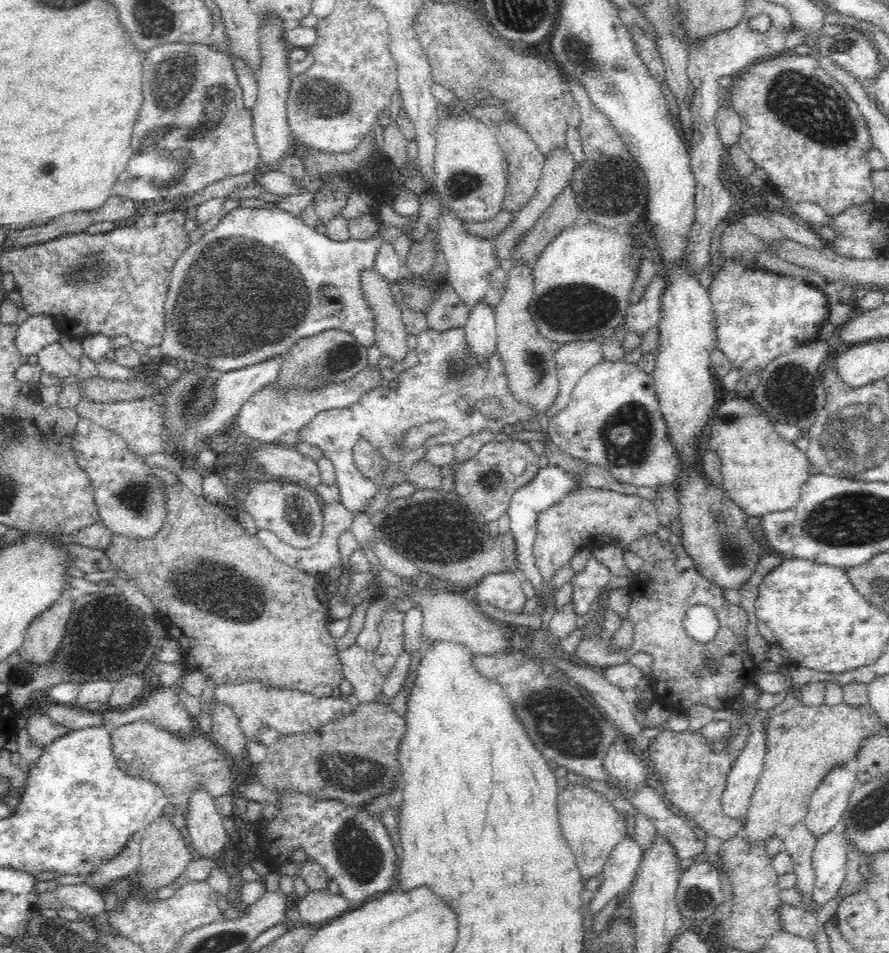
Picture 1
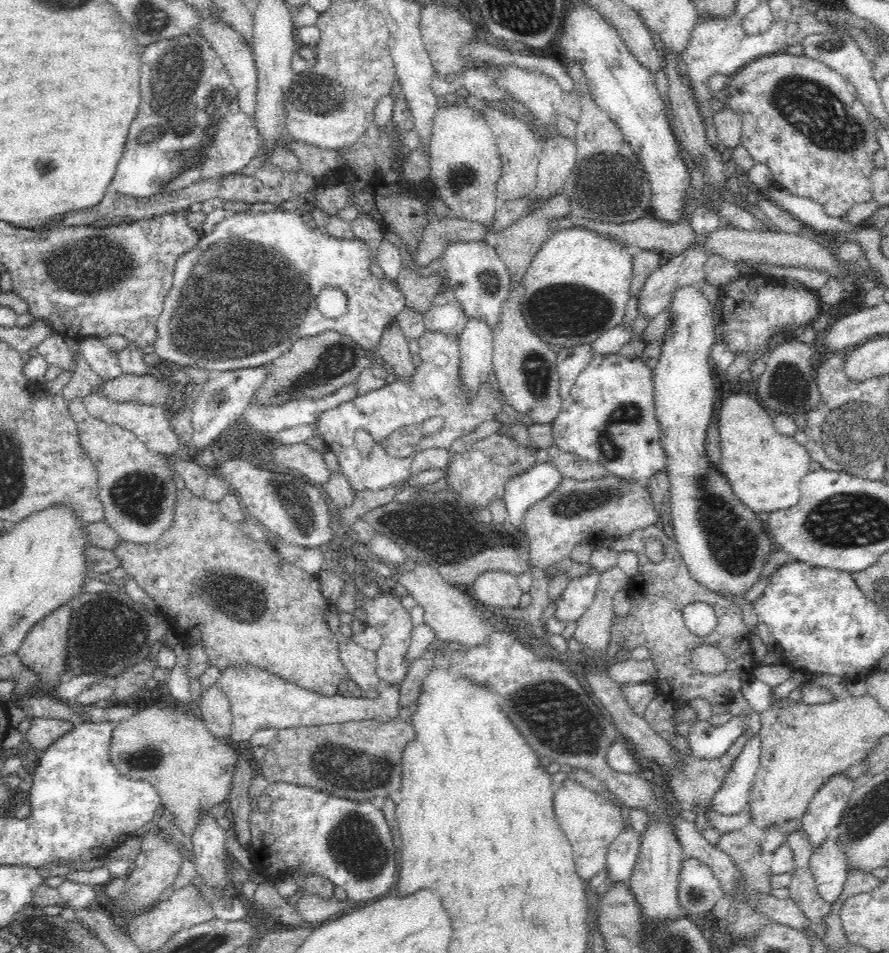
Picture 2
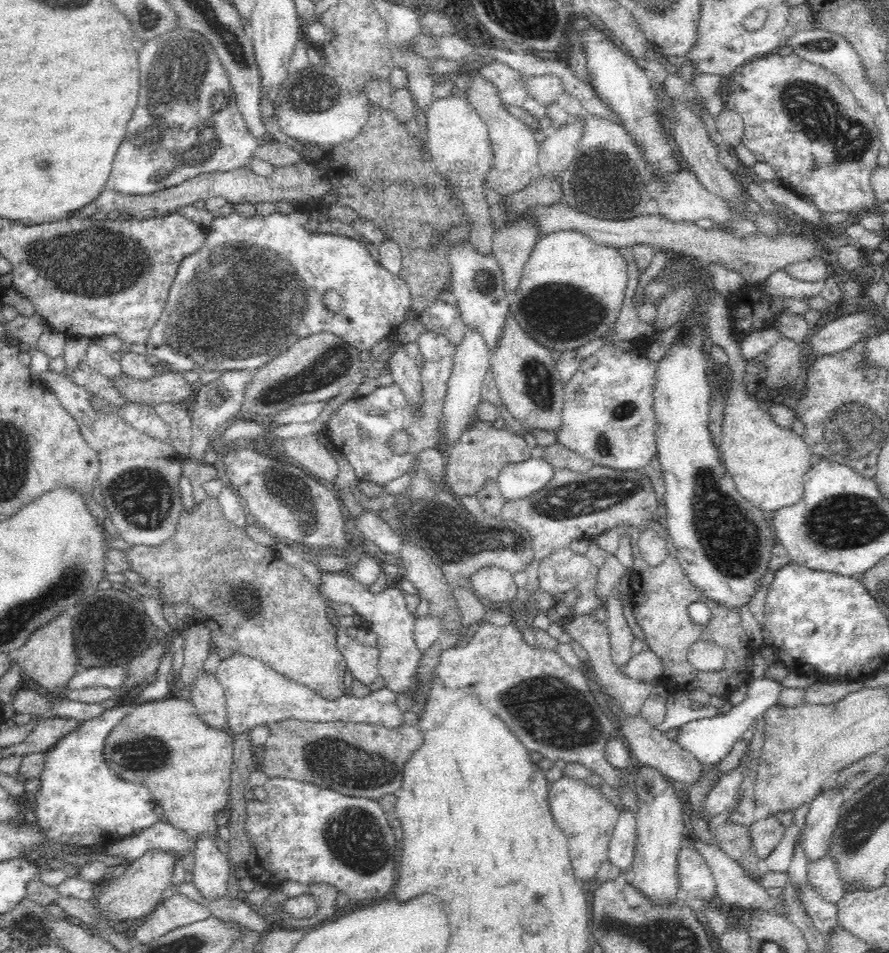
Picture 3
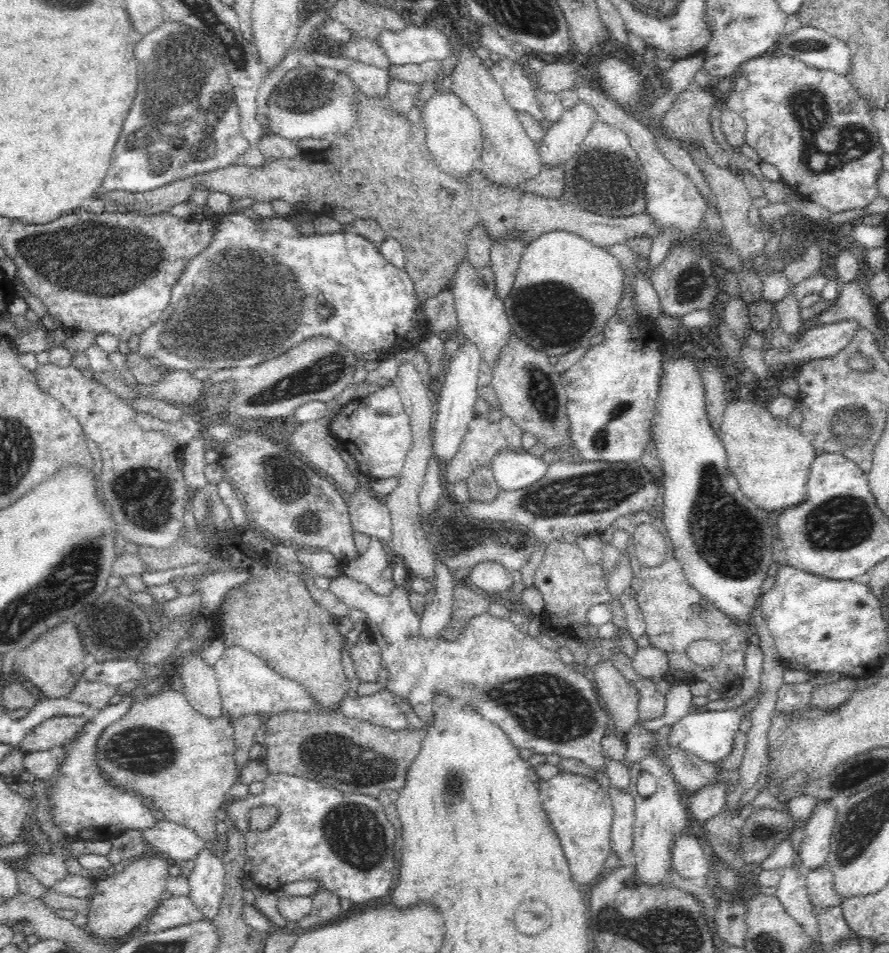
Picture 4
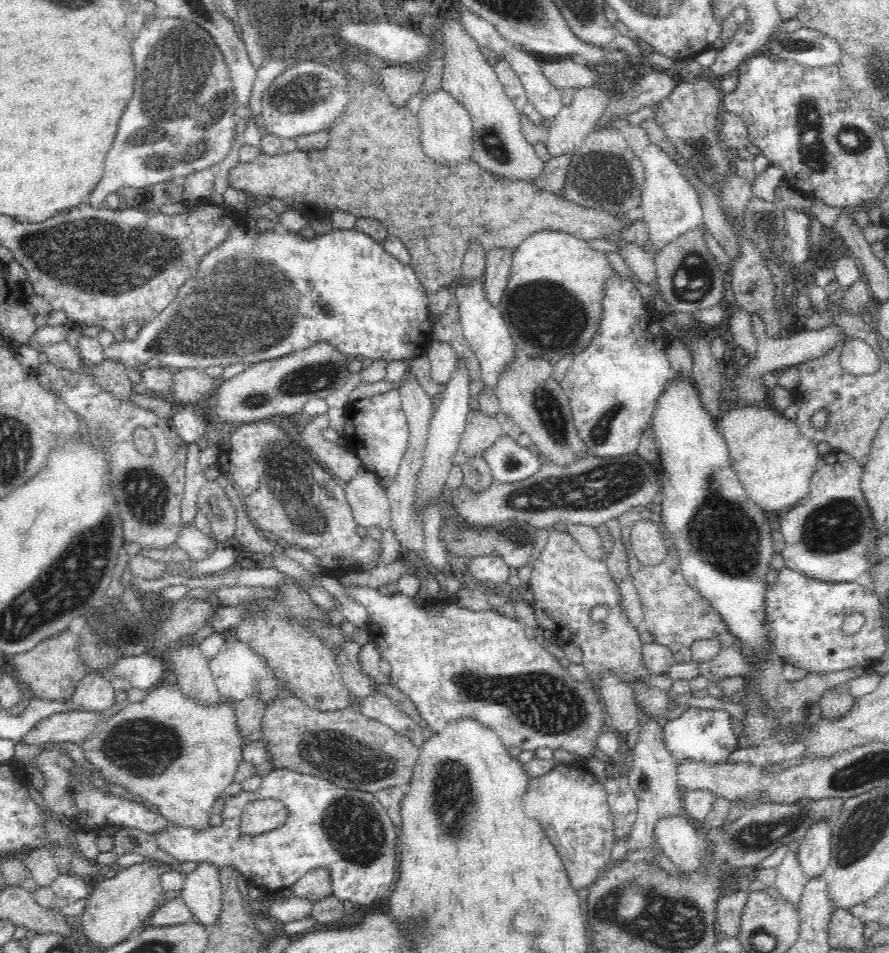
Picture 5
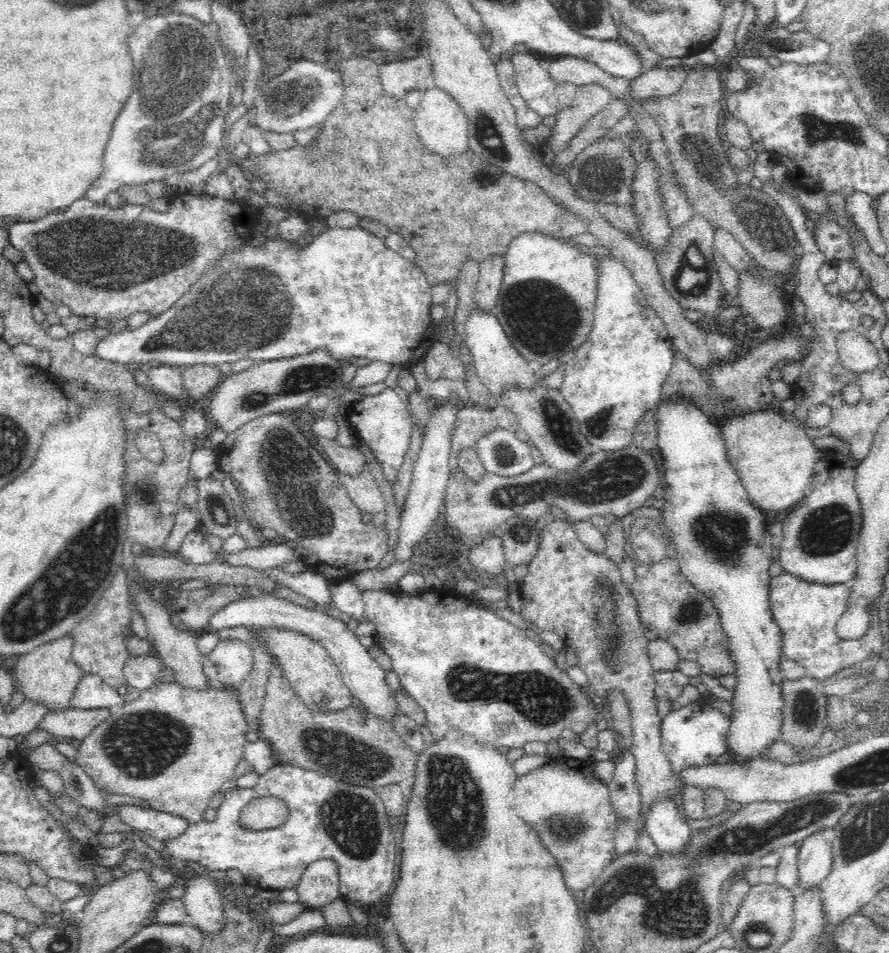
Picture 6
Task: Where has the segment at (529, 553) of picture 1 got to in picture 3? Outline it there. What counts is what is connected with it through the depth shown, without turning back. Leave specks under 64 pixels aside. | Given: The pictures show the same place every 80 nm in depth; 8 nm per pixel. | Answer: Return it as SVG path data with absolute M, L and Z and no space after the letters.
M532 457L524 462L504 464L497 481L504 498L520 500L542 490L552 480L554 470L542 457Z

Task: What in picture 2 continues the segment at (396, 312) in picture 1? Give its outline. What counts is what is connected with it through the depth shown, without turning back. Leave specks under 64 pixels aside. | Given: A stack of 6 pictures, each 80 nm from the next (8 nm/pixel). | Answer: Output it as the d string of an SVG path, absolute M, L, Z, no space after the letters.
M395 318L384 327L376 352L386 363L393 366L393 372L398 376L398 379L404 380L404 383L416 368L412 362L413 354L408 349L408 340L404 337Z

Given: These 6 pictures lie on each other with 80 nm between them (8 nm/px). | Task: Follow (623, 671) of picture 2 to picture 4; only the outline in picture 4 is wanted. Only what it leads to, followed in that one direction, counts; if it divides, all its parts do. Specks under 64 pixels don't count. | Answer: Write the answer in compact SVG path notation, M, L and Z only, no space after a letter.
M654 647L639 648L631 658L631 673L656 682L667 674L668 655Z

